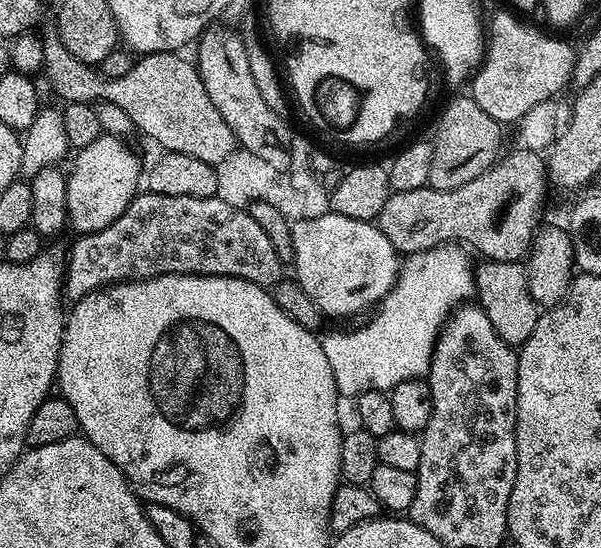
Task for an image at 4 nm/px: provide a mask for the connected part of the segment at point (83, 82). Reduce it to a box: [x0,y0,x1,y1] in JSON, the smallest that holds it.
[40,26,235,165]

